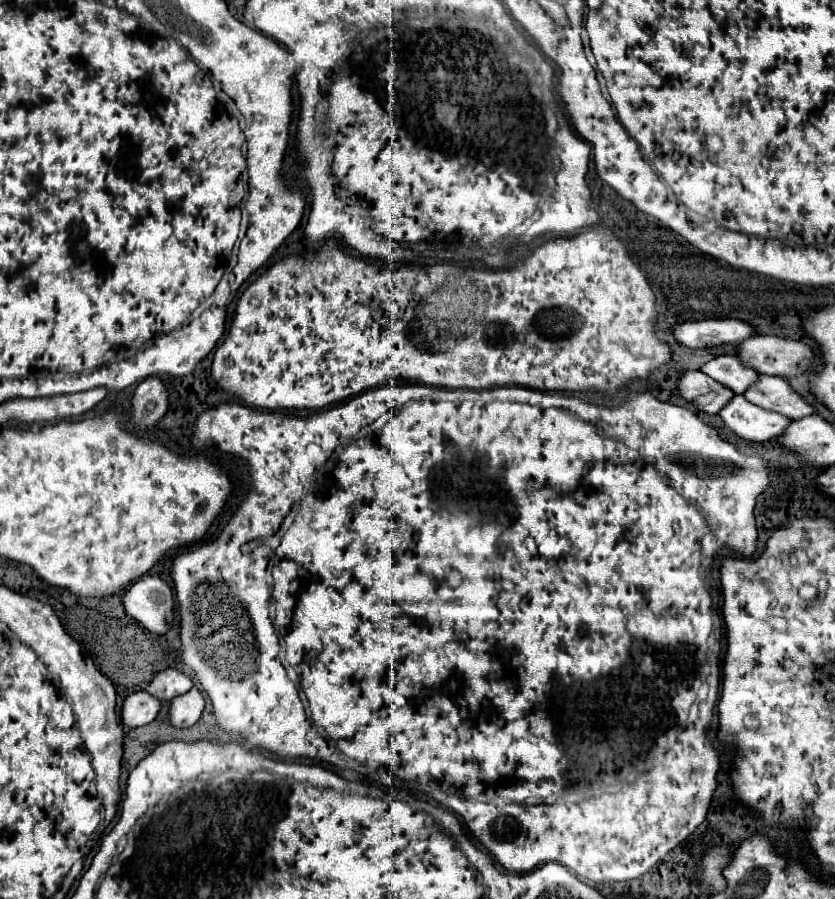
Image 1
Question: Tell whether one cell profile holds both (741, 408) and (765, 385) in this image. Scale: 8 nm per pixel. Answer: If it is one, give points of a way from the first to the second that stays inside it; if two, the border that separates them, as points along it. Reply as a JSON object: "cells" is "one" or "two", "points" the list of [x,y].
{"cells":"two","points":[[744,395],[746,400],[749,400],[757,407],[764,408],[764,410],[769,410],[770,412],[777,412],[779,415],[790,418],[791,421]]}

